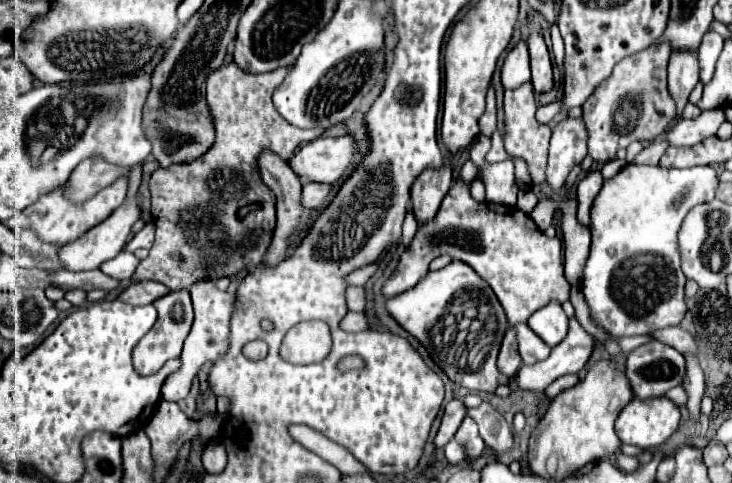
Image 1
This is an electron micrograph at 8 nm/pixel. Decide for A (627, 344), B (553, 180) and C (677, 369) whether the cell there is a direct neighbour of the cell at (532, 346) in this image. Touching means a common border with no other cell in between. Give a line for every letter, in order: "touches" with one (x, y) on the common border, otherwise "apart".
A: apart
B: apart
C: apart

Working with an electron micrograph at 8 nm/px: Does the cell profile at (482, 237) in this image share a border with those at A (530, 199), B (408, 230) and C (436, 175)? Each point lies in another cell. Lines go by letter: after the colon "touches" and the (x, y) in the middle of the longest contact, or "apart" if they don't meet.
A: touches (521, 210)
B: touches (413, 235)
C: touches (440, 203)

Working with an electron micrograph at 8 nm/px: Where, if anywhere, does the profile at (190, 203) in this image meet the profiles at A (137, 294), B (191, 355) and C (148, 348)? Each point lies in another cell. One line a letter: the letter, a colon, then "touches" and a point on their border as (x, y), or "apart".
A: touches (156, 281)
B: touches (201, 280)
C: touches (179, 290)

